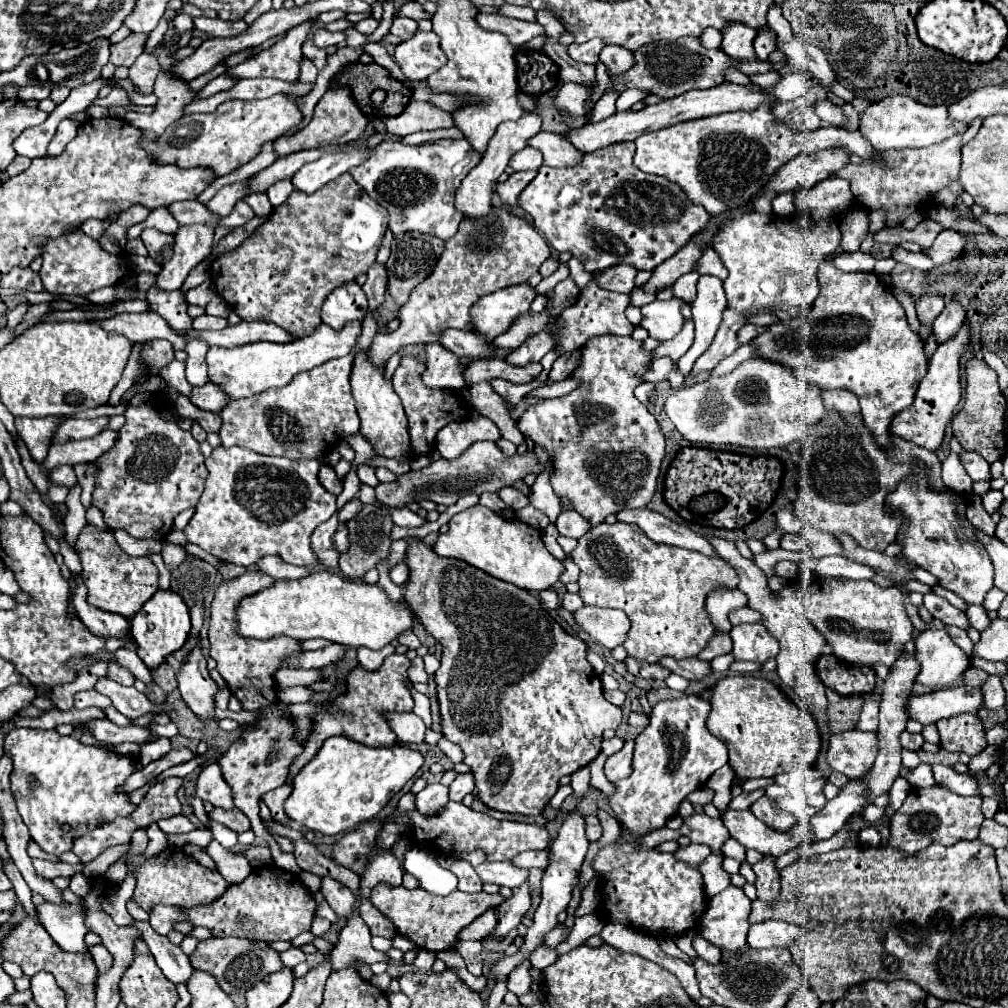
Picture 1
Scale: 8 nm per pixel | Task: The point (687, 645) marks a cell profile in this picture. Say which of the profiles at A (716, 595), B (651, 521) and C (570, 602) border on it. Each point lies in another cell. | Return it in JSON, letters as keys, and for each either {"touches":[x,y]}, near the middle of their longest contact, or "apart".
{"A":{"touches":[705,601]},"B":{"touches":[665,543]},"C":{"touches":[580,598]}}

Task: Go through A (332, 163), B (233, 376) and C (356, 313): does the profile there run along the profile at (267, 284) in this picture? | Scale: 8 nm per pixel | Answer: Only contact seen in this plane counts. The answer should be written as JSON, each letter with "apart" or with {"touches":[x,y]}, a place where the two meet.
{"A":{"touches":[322,186]},"B":{"touches":[310,334]},"C":{"touches":[330,293]}}

